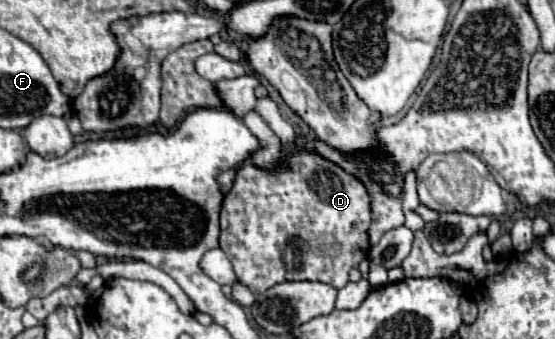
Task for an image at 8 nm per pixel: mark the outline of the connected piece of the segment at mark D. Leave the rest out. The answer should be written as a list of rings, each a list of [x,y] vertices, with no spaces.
[[[294,153],[286,169],[264,171],[242,167],[234,187],[224,195],[220,211],[220,247],[226,251],[236,277],[254,293],[264,293],[284,281],[320,281],[334,289],[348,283],[350,269],[358,267],[366,257],[370,227],[370,199],[366,187],[354,175],[348,175],[338,165],[322,159],[316,153]]]

